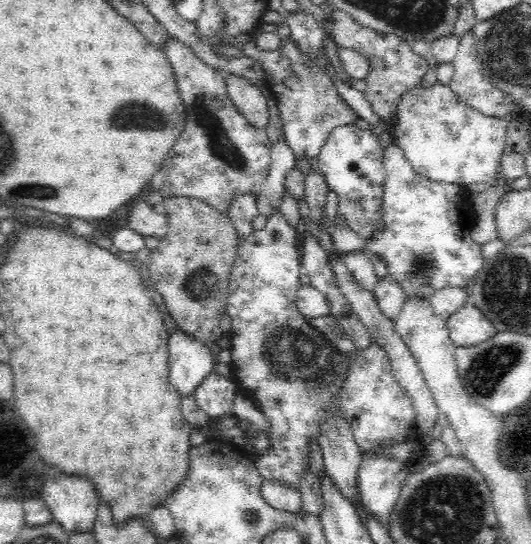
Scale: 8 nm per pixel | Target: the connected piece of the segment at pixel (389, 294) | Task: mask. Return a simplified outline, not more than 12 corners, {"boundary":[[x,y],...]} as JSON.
{"boundary":[[391,278],[373,286],[379,312],[395,324],[407,298]]}

